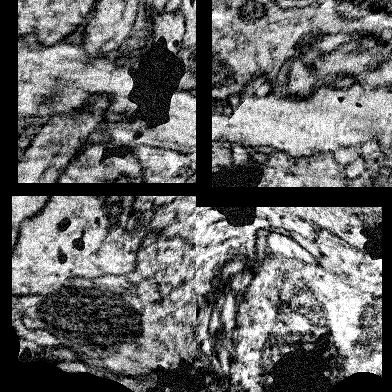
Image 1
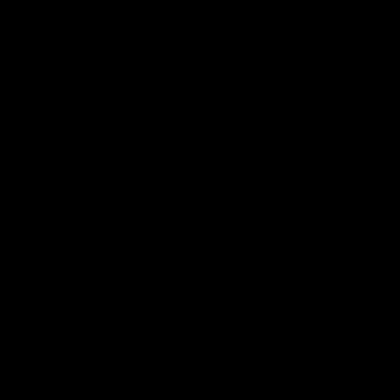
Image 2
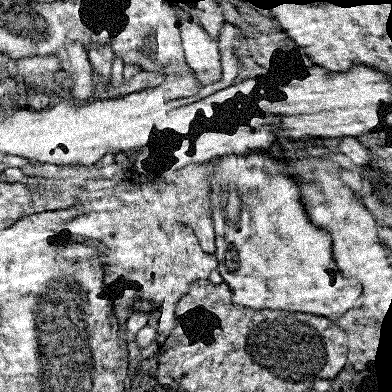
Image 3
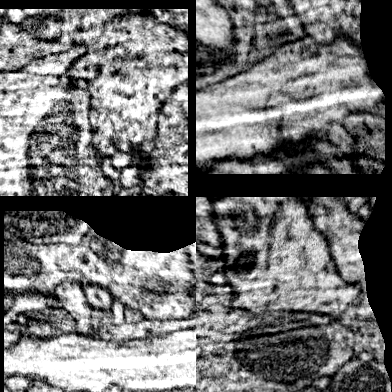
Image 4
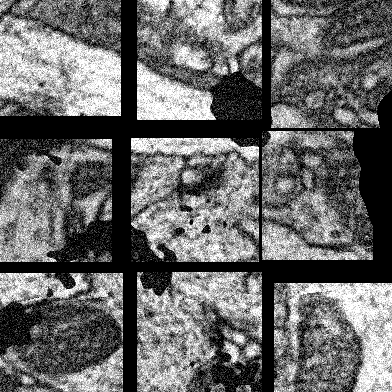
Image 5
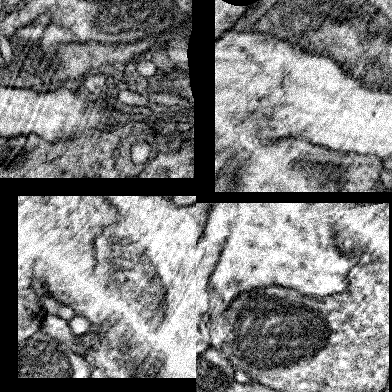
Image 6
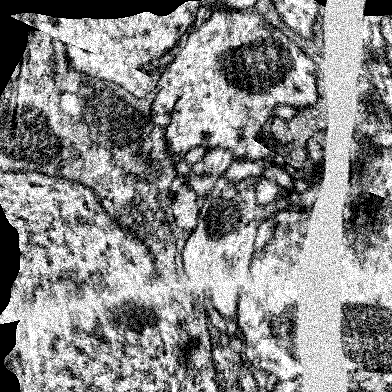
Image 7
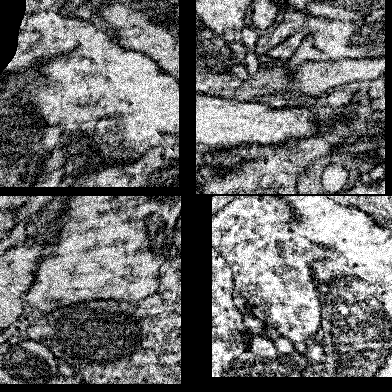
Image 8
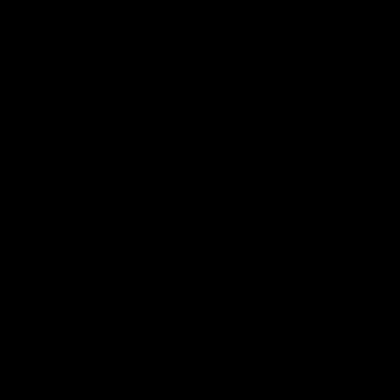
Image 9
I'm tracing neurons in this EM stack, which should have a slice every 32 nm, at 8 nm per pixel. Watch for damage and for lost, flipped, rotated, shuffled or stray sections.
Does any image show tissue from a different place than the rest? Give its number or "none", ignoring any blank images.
7

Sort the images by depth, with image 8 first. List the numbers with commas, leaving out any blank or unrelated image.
8, 6, 5, 4, 3, 1

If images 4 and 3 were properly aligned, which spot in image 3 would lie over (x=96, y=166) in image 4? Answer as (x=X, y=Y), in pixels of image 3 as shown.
(x=110, y=334)

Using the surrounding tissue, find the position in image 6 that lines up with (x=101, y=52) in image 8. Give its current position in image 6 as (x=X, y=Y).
(x=281, y=62)

